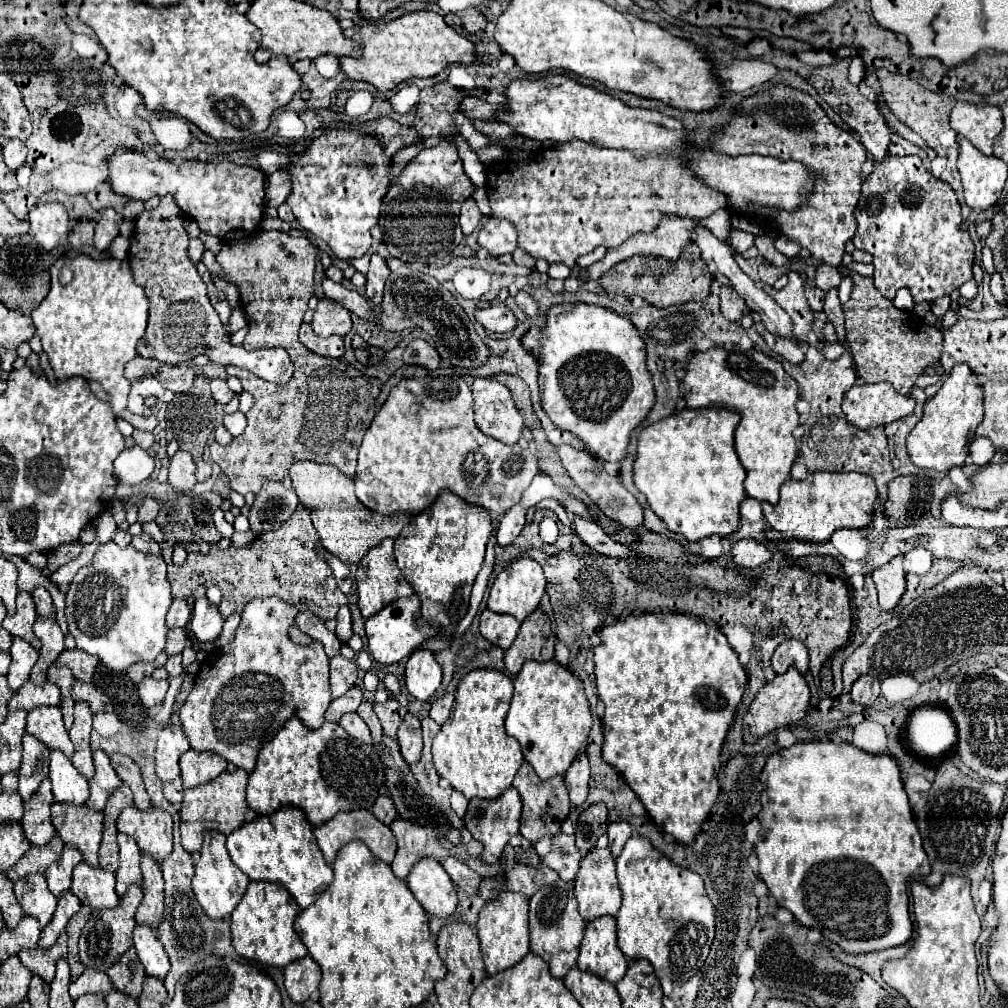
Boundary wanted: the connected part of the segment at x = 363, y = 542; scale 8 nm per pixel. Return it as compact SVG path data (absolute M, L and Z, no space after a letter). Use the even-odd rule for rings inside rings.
M298 461L290 467L290 479L300 503L312 513L312 523L320 535L324 549L328 549L346 565L358 563L370 547L380 545L386 537L396 539L402 527L410 521L408 513L380 515L376 511L368 511L354 495L354 481L332 465Z

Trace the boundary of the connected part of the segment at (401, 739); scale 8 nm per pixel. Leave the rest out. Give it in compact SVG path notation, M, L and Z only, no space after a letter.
M406 715L400 729L398 729L398 745L402 751L402 757L406 759L408 765L416 763L422 753L422 729L420 729L420 719L414 715Z

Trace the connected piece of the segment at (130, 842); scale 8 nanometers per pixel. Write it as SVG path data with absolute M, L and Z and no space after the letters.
M118 833L118 845L120 845L120 869L116 873L116 893L118 897L124 897L130 885L138 887L142 885L140 849L136 847L136 841L124 833Z

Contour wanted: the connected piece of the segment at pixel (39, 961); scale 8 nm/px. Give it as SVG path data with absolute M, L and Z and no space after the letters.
M60 935L60 939L48 949L48 951L22 951L18 955L24 967L28 967L34 975L44 979L44 983L52 983L54 979L54 967L58 959L66 959L66 935Z

